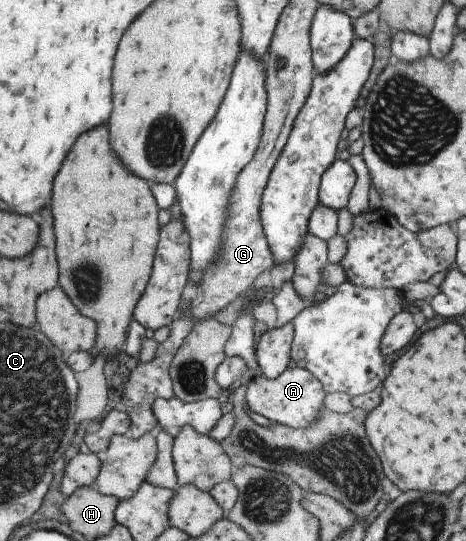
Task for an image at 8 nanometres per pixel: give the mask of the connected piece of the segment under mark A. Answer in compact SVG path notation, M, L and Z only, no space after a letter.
M295 366L286 368L272 379L262 375L251 377L245 391L245 402L251 411L263 415L271 423L291 428L307 428L313 422L318 410L324 408L325 394L321 383L313 375Z

